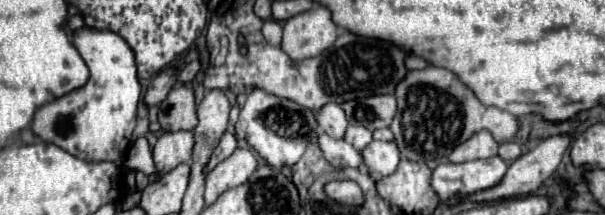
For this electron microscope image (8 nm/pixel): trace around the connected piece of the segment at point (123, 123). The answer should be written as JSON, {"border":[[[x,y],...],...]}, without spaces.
{"border":[[[80,29],[74,33],[74,45],[78,53],[82,55],[84,63],[90,69],[90,79],[84,87],[52,101],[40,107],[34,115],[32,129],[34,133],[44,139],[46,143],[54,143],[62,147],[64,151],[76,155],[78,159],[84,161],[122,161],[124,153],[132,145],[132,131],[136,127],[136,113],[138,113],[138,103],[142,97],[142,85],[138,79],[138,69],[136,69],[136,57],[130,49],[130,45],[112,31],[96,31],[96,29]]]}

